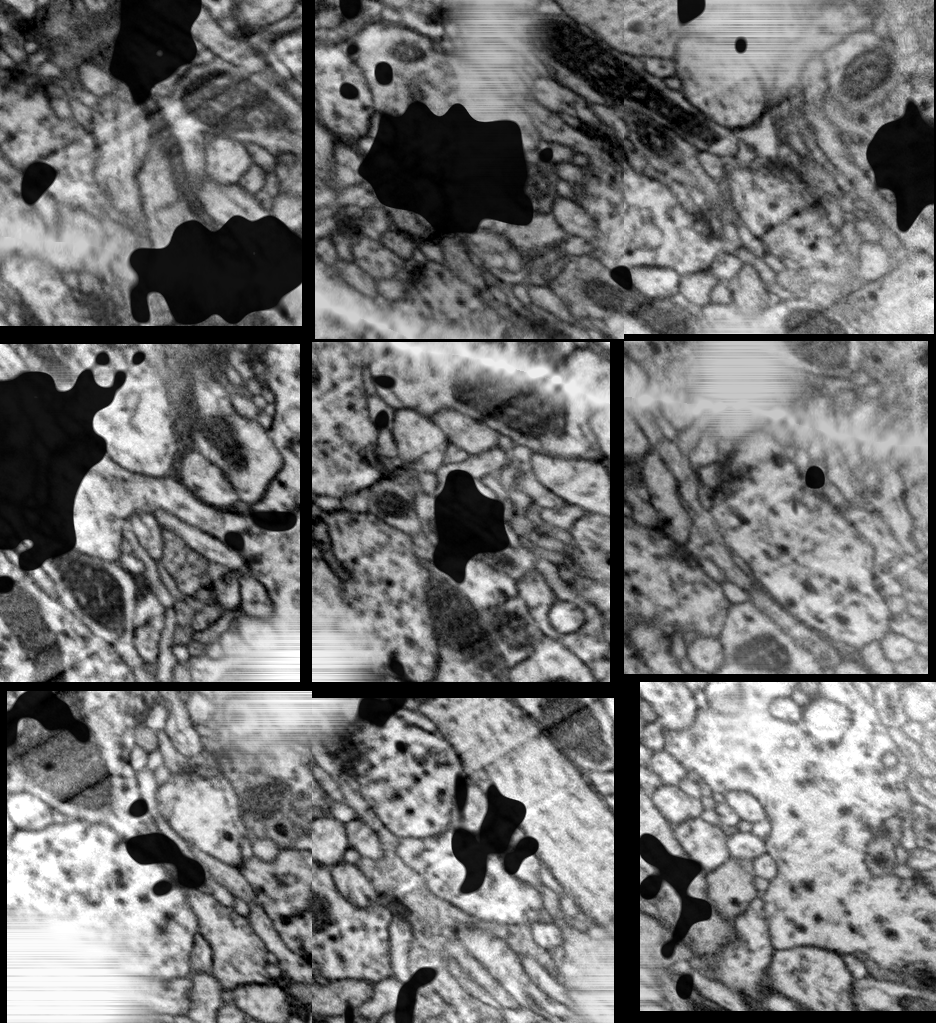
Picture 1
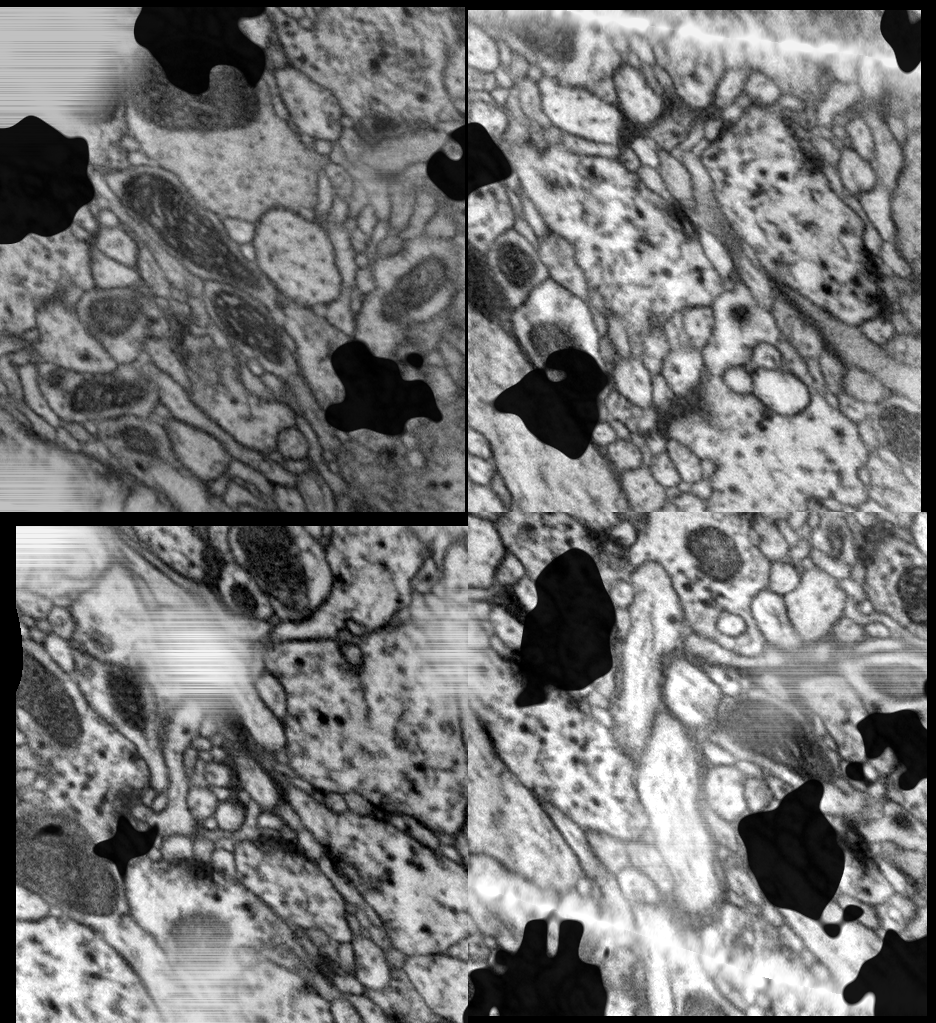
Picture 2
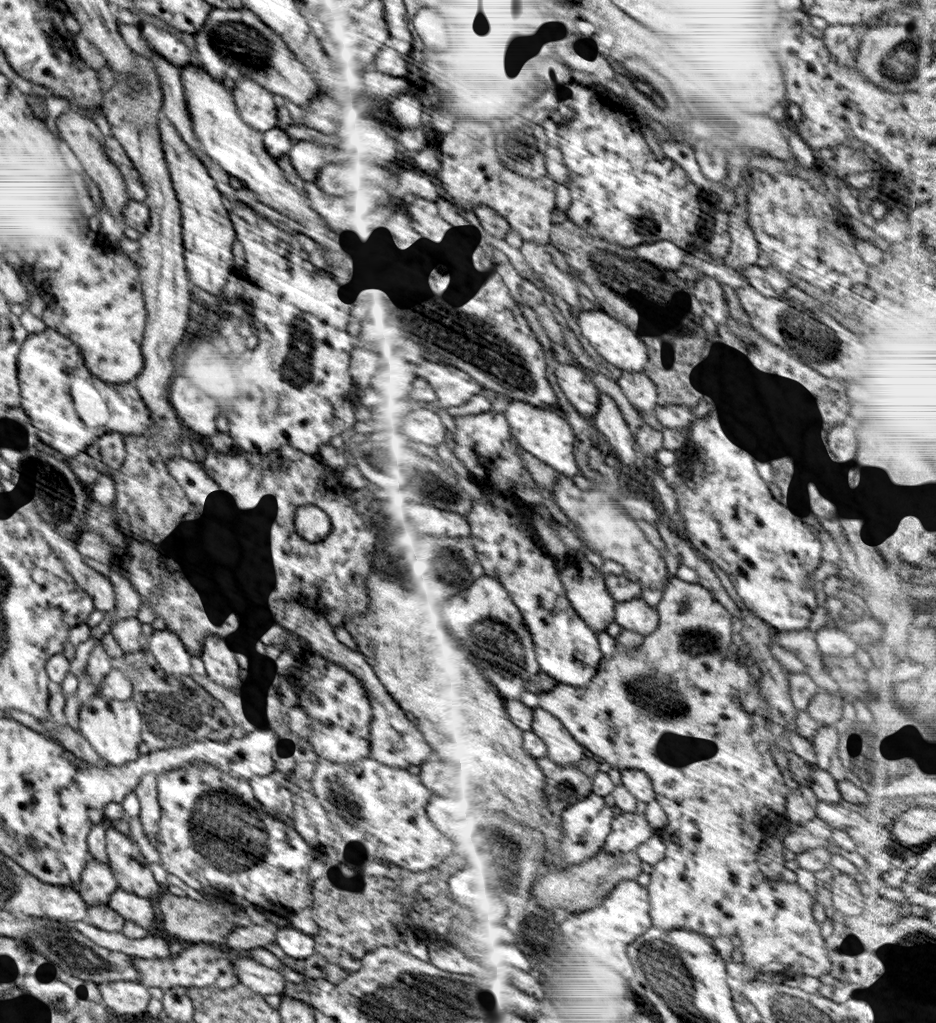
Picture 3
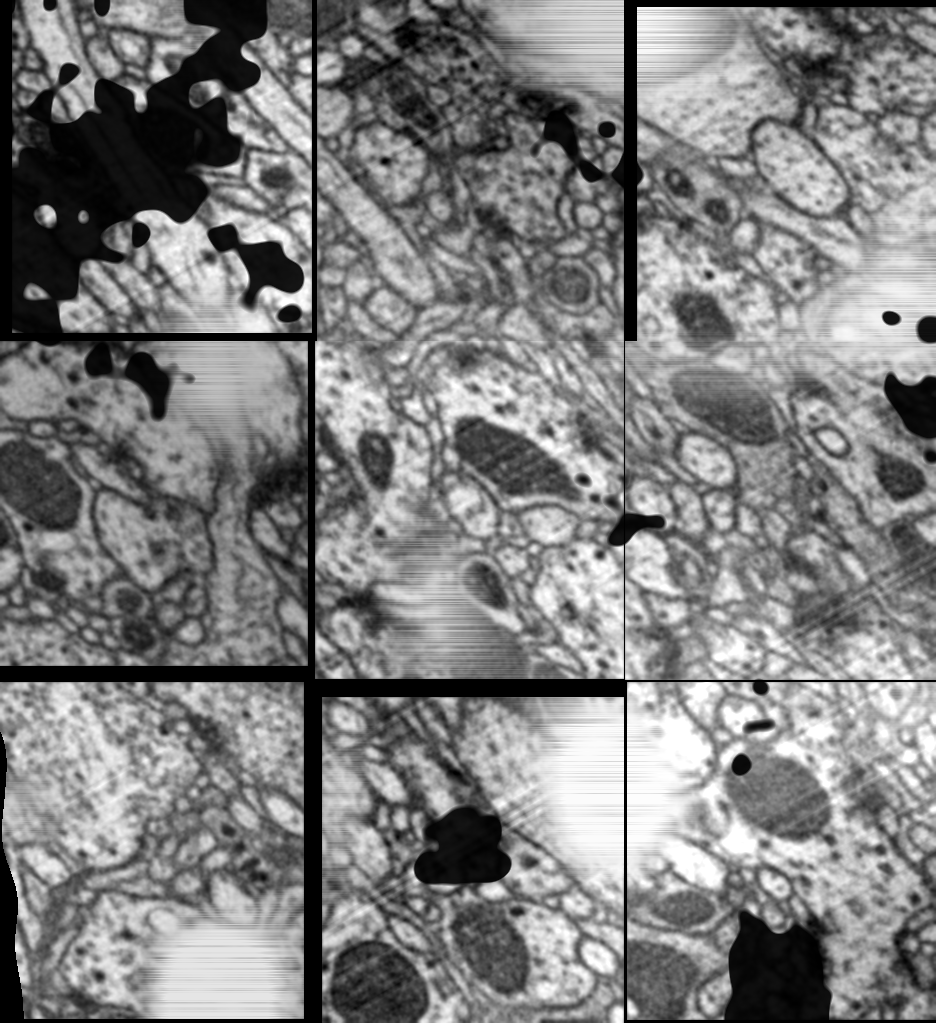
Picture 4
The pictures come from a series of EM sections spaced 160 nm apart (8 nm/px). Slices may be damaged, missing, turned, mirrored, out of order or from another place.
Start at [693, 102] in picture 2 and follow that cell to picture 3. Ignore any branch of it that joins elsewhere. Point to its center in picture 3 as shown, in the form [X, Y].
[637, 387]

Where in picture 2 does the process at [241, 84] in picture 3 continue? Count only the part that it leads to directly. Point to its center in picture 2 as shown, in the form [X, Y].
[722, 788]

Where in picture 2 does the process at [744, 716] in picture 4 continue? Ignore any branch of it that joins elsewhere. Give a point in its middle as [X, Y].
[699, 322]

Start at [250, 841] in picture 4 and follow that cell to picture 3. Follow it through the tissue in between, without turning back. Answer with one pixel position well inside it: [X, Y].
[179, 713]

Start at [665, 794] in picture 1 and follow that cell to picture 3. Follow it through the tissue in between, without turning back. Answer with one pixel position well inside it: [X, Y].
[564, 786]

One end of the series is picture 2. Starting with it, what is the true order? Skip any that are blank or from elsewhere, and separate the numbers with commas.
2, 1, 3, 4

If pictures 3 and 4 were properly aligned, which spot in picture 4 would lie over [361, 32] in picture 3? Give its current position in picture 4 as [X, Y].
[411, 183]

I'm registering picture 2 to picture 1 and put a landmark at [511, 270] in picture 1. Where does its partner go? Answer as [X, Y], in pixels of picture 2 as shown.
[64, 411]

